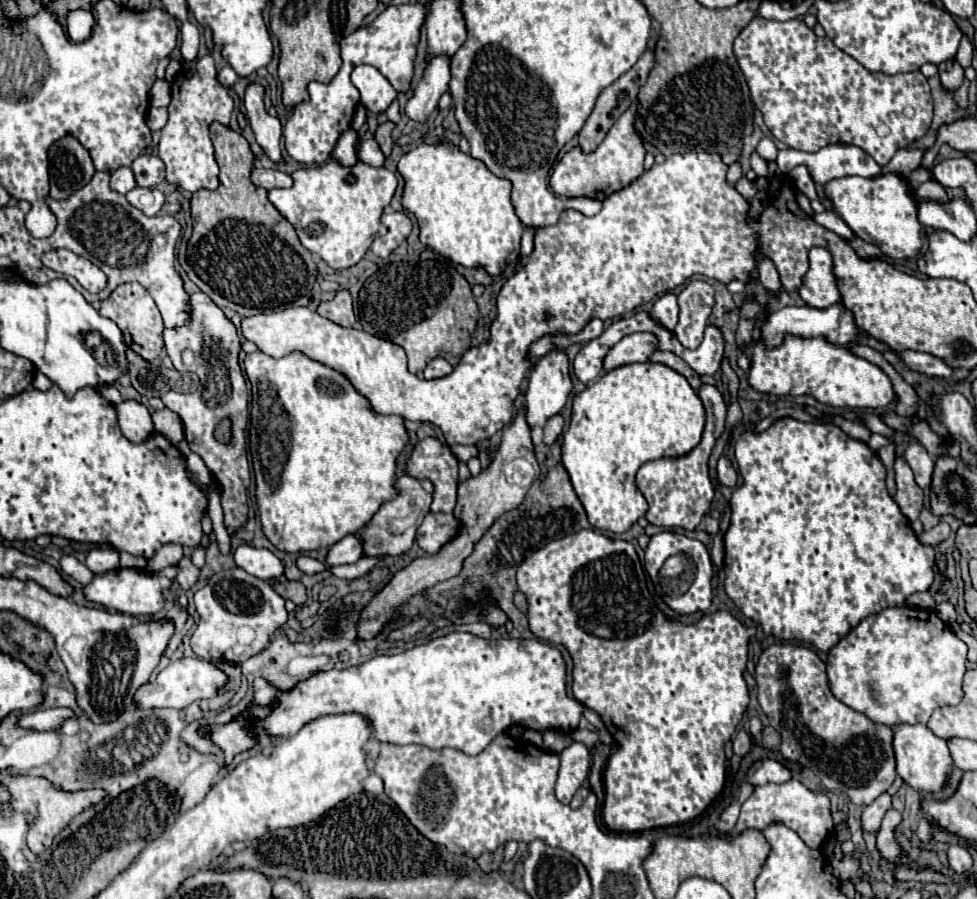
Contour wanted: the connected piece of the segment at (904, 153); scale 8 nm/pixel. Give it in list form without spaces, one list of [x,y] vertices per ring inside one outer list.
[[[903,148],[881,170],[891,172],[891,174],[899,174],[899,176],[907,176],[909,172],[913,172],[921,166],[923,156],[925,156],[925,148]]]

